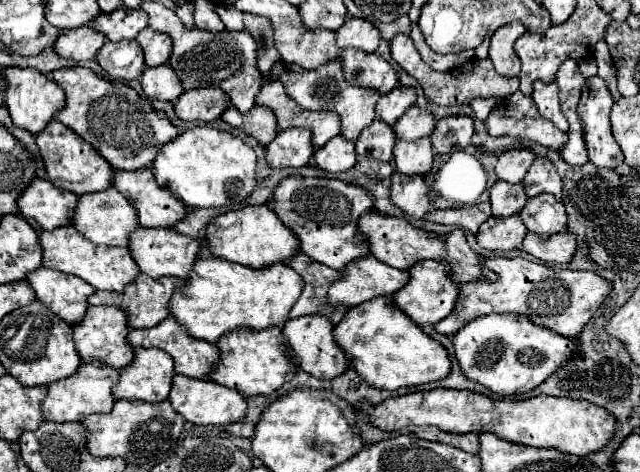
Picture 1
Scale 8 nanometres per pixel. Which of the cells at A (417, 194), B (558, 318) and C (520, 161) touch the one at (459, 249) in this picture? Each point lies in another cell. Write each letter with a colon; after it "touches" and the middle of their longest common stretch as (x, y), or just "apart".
A: apart
B: touches (482, 276)
C: apart

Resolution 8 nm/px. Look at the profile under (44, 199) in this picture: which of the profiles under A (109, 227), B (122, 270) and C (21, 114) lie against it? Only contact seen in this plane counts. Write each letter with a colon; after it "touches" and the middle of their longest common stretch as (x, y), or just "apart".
A: touches (74, 209)
B: touches (56, 227)
C: apart

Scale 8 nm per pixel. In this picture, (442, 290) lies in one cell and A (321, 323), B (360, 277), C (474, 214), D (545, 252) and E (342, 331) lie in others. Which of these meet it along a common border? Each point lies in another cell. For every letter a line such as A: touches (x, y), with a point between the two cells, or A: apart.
A: apart
B: touches (403, 285)
C: apart
D: apart
E: touches (404, 312)

